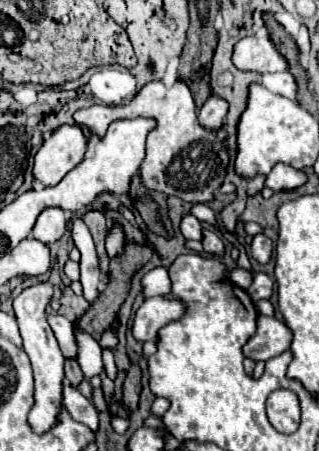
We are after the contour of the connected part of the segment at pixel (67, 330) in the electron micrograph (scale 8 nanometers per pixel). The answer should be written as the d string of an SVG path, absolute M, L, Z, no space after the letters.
M58 313L50 314L47 321L58 341L63 356L68 359L77 359L73 323Z

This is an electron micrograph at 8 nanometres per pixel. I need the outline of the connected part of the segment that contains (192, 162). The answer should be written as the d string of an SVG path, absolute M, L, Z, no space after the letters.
M159 80L149 82L143 86L143 90L139 90L139 94L129 104L125 106L95 104L91 108L75 112L75 122L103 136L113 120L137 116L153 116L157 120L157 128L147 136L147 156L141 166L143 184L149 190L157 190L167 196L179 196L181 200L191 204L211 202L219 192L221 184L225 182L225 174L229 168L229 148L223 130L209 130L197 122L197 106L189 86L183 80L177 80L171 88L167 88Z

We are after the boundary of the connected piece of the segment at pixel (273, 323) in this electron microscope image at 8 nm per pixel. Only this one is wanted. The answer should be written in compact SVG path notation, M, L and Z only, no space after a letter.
M259 316L257 318L257 334L245 344L243 352L245 356L259 360L269 360L273 356L283 354L289 350L293 340L293 334L289 326L277 318L271 316Z

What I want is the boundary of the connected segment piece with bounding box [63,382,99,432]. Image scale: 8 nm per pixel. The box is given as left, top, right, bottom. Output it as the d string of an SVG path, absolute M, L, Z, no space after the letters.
M65 382L65 388L63 388L63 404L65 404L65 408L67 408L67 412L71 414L73 420L85 424L93 432L99 430L99 414L95 410L93 402L87 400L85 396L81 396L81 392L67 382Z

